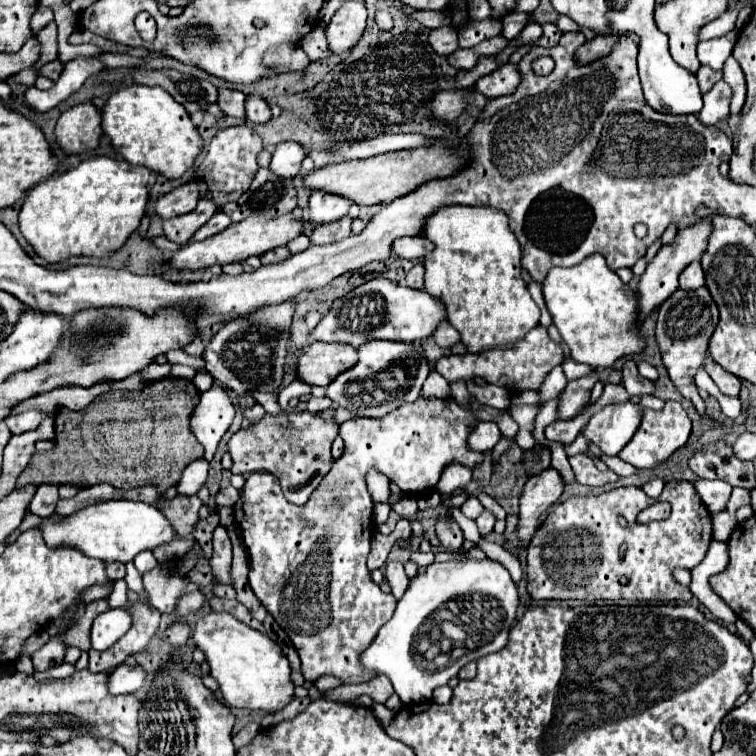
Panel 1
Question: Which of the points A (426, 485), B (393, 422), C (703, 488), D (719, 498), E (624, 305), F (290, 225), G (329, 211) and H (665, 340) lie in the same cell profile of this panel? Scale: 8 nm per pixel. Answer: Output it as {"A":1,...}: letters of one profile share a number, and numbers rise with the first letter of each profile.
{"A":1,"B":1,"C":2,"D":2,"E":3,"F":4,"G":5,"H":6}

